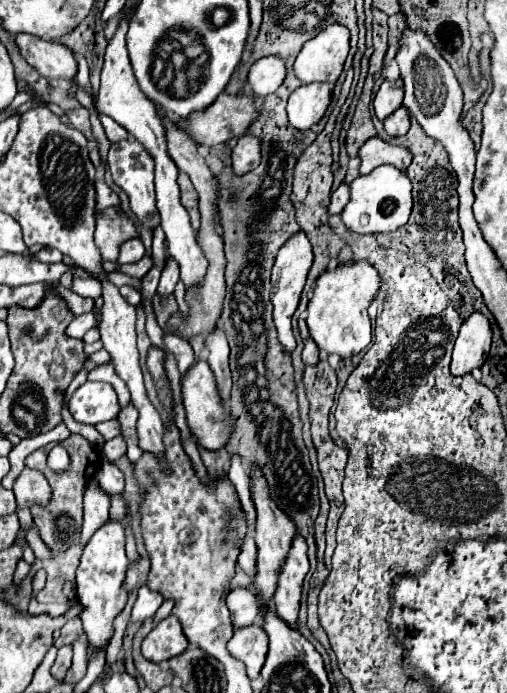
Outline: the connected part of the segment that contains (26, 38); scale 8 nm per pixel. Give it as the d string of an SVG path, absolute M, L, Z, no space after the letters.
M18 34L16 46L20 48L20 54L24 56L24 60L40 72L40 76L52 78L52 80L76 78L78 62L74 58L74 52L68 46L42 40L30 34Z

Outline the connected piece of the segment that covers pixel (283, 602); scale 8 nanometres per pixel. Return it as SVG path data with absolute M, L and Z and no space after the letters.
M294 536L292 548L288 552L288 560L280 566L278 576L278 588L272 596L274 608L282 620L286 620L290 626L296 624L298 608L300 608L300 594L302 594L302 582L308 572L308 546L302 536Z

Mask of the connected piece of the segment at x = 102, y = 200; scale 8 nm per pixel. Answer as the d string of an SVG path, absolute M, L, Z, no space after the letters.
M104 178L96 180L96 210L104 210L110 206L118 206L120 208L120 198L114 190L108 188L108 184L104 182Z

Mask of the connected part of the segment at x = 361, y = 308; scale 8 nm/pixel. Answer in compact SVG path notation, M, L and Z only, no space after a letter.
M368 262L340 264L336 270L324 272L318 282L312 300L308 302L308 330L312 340L326 354L338 354L350 358L370 344L372 326L368 318L368 304L380 286L378 272Z

